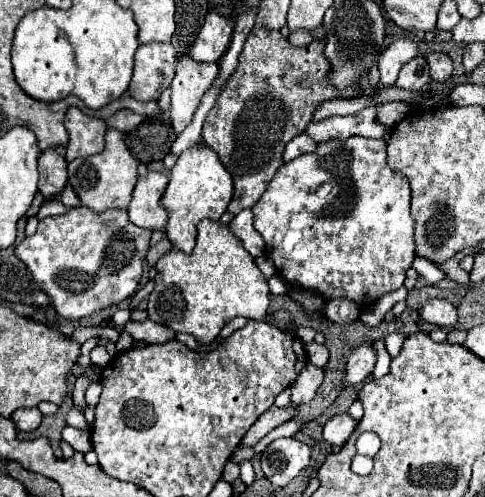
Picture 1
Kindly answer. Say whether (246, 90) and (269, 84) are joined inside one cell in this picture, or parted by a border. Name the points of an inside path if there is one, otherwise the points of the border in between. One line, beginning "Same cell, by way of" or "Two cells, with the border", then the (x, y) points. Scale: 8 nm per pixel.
Same cell, by way of (257, 86)

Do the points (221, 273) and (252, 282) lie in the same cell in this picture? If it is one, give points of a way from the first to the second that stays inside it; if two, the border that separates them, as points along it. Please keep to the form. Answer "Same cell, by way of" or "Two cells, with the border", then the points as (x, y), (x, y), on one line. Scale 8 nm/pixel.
Same cell, by way of (225, 282)

